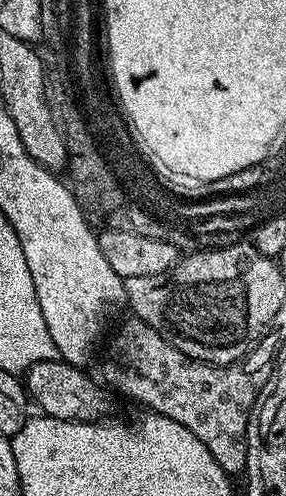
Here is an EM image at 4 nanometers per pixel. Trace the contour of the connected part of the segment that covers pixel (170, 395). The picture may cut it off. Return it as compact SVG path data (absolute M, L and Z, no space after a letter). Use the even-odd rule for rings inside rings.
M131 317L129 321L115 332L114 339L106 350L101 381L111 391L119 390L124 397L147 406L147 411L176 420L176 424L184 424L184 428L188 428L188 432L192 432L192 436L196 436L196 440L200 440L200 444L204 444L204 448L212 452L212 460L216 460L216 464L220 464L226 474L241 475L246 469L246 425L258 394L270 379L268 368L262 368L268 352L262 352L262 346L258 342L254 346L260 352L252 358L248 366L244 364L236 370L234 362L229 362L226 366L211 366L208 362L197 362L195 358L189 358L187 354L180 352L180 348L168 344L168 340L164 340L164 336L156 332L156 328L144 324L139 318Z

